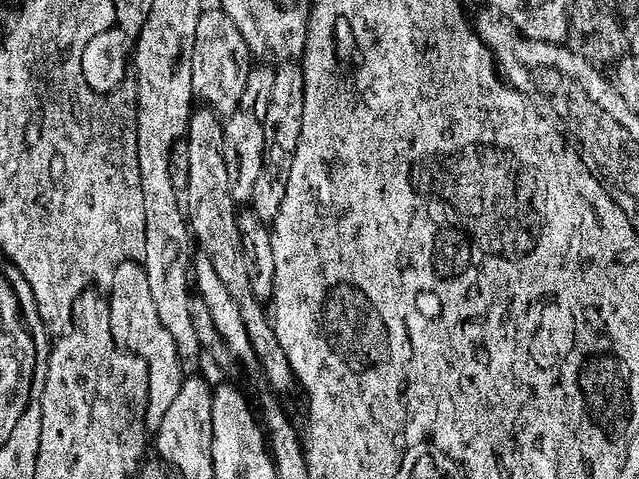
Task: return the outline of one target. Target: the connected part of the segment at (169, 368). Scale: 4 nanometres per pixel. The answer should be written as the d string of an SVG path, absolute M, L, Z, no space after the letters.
M126 261L118 264L108 278L109 284L110 333L119 348L133 353L146 363L146 427L150 430L157 430L160 426L160 418L164 418L168 405L172 403L172 398L176 398L178 386L184 379L182 363L176 354L176 344L172 342L172 334L168 334L168 330L164 330L164 322L160 322L160 318L156 314L156 302L152 302L152 293L148 290L148 278L144 274L141 263Z

